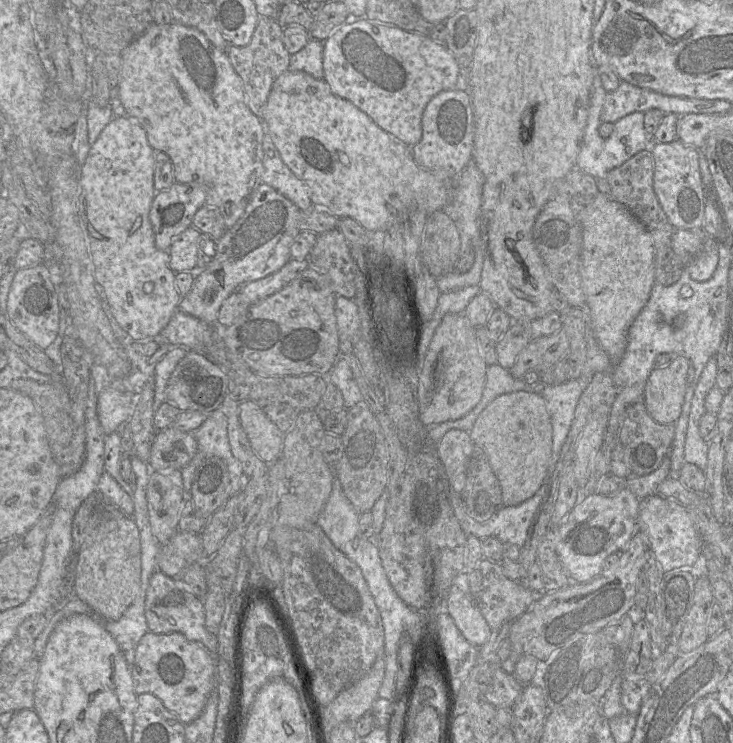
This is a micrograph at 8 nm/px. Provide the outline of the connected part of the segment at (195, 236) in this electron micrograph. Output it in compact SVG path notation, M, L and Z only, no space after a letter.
M192 225L177 235L168 250L169 266L175 272L197 270L198 243L201 232Z

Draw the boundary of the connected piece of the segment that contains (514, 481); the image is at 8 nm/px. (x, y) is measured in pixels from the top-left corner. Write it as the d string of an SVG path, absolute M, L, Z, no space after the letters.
M520 390L498 396L481 412L469 434L488 457L500 484L504 505L516 506L535 495L544 482L552 454L552 424L541 394Z

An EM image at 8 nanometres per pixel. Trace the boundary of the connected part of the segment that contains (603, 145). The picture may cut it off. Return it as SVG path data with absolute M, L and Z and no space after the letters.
M596 69L592 80L588 118L583 132L577 158L577 166L596 179L605 176L610 170L621 166L636 153L651 148L651 138L644 128L644 112L633 112L613 123L613 131L608 138L599 135L600 114L607 92L603 88L599 71Z

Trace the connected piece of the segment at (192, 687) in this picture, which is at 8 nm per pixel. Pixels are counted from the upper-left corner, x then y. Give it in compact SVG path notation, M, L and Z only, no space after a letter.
M146 632L140 639L130 668L137 695L150 693L174 713L182 723L195 720L204 710L215 688L215 659L202 645L189 641L179 632Z

